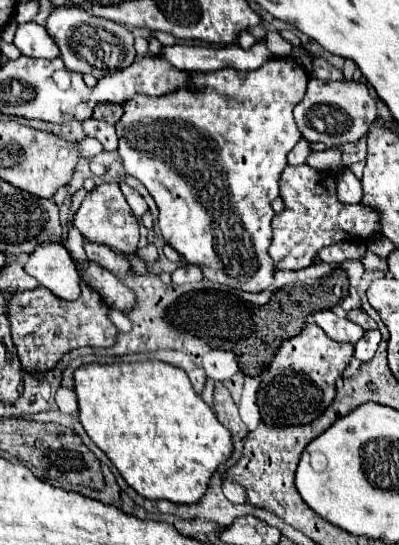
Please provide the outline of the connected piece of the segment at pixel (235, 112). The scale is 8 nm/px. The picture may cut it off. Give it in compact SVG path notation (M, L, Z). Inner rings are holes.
M286 56L286 58L270 58L266 64L262 64L256 70L234 70L234 68L222 68L216 72L190 72L190 86L188 88L178 88L176 92L168 92L160 98L152 98L152 96L134 96L132 100L128 100L128 104L124 104L124 114L122 118L116 122L116 134L118 134L118 154L122 158L124 170L128 176L138 178L146 190L152 194L152 198L158 204L160 210L160 232L164 236L164 240L176 250L180 252L188 264L194 264L202 270L204 278L212 280L212 282L220 282L226 284L230 288L238 288L244 292L262 292L264 288L268 288L272 284L272 276L274 276L274 264L272 258L268 256L268 246L272 240L272 228L270 228L270 220L274 216L272 210L272 200L280 196L280 172L284 172L286 168L286 156L288 152L294 148L294 144L300 140L300 132L296 128L294 116L292 116L292 108L304 98L306 92L306 84L308 84L310 76L306 72L304 66L300 66L294 58Z

